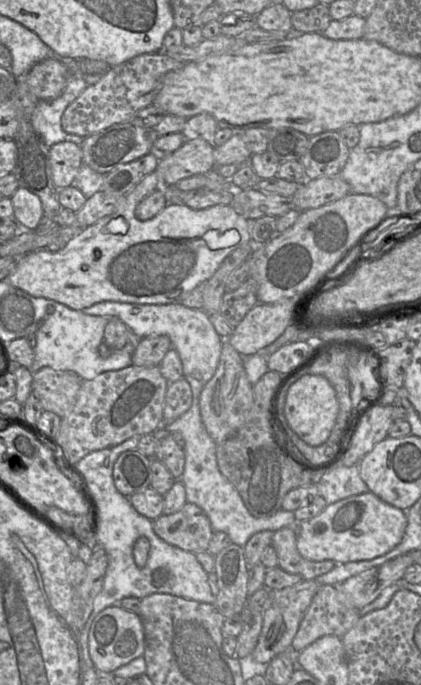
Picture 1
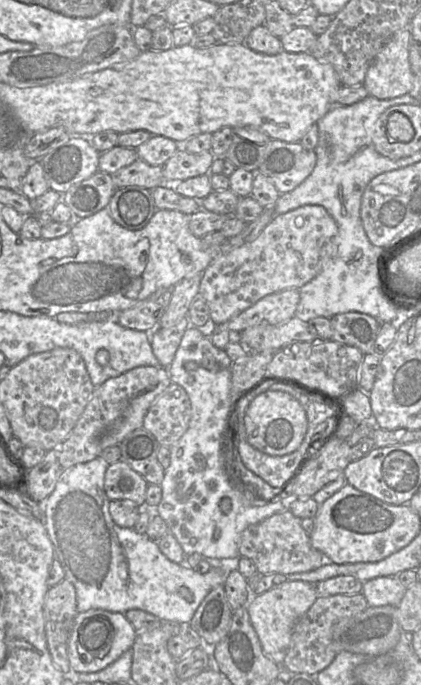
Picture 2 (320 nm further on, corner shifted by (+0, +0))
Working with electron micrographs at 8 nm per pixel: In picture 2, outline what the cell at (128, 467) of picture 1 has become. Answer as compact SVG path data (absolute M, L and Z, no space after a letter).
M117 461L108 466L104 477L104 490L112 500L131 500L137 506L146 499L147 481L127 463Z

